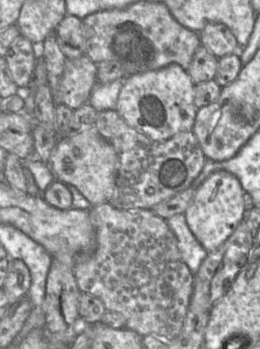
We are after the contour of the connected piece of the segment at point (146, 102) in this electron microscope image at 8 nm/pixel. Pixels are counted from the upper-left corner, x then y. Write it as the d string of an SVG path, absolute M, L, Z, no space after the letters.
M177 63L161 69L128 76L120 90L116 111L133 128L153 140L164 141L182 131L192 131L197 106L194 103L195 83Z

